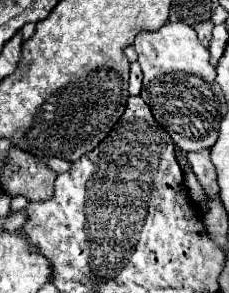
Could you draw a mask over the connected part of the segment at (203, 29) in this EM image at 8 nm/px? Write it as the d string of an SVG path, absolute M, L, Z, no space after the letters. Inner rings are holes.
M203 21L203 23L197 23L195 25L195 31L199 35L199 41L207 47L209 41L211 41L211 29L213 29L213 23L211 21Z

